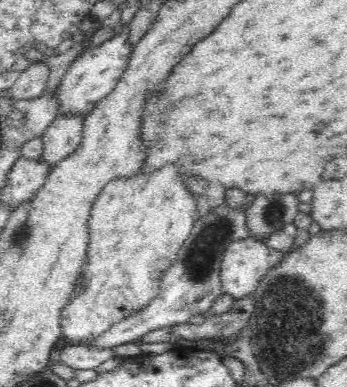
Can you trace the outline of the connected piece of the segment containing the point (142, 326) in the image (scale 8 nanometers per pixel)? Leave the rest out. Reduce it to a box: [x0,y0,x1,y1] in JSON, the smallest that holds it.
[90,203,252,348]

